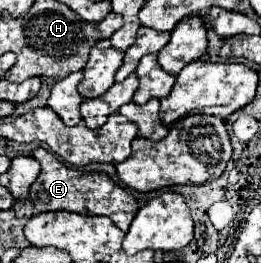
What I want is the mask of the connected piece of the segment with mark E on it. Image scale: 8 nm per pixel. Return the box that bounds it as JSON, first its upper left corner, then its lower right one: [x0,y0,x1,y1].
[30,148,138,232]

